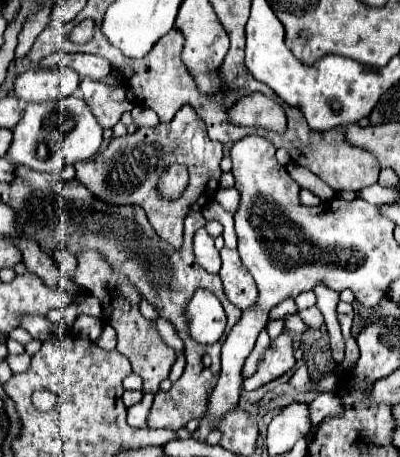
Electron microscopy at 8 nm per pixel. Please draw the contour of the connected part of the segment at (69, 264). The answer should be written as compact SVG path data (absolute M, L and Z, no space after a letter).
M57 248L53 253L53 259L63 271L71 273L77 268L77 260L67 248Z

